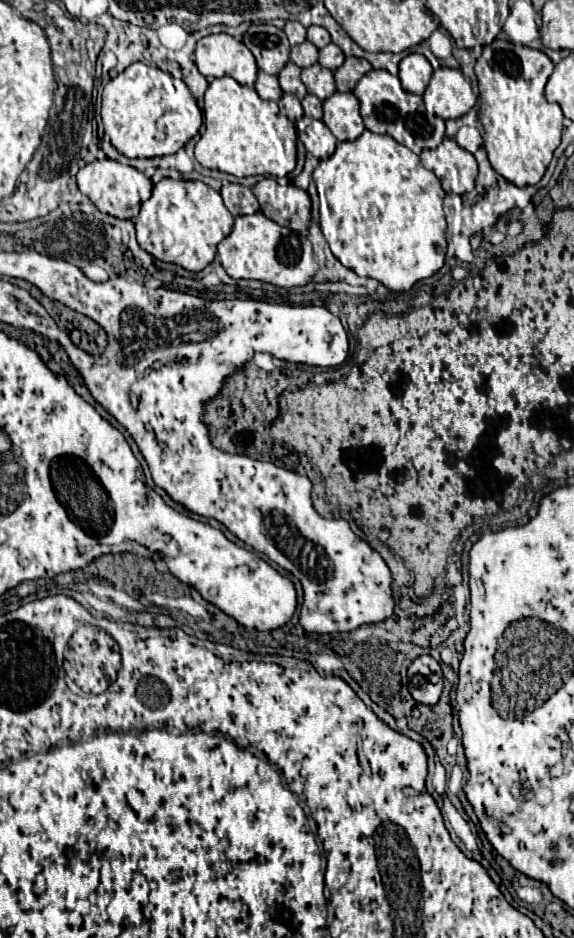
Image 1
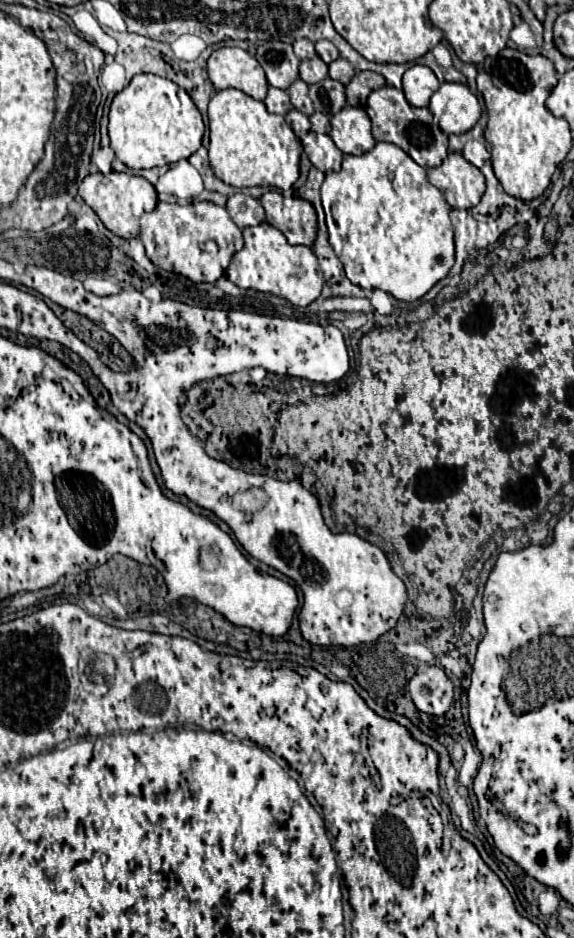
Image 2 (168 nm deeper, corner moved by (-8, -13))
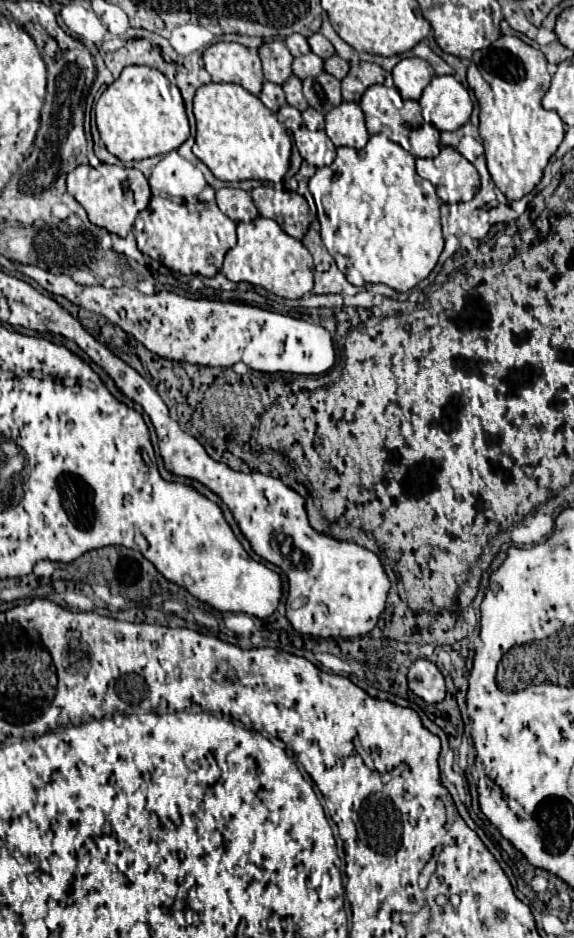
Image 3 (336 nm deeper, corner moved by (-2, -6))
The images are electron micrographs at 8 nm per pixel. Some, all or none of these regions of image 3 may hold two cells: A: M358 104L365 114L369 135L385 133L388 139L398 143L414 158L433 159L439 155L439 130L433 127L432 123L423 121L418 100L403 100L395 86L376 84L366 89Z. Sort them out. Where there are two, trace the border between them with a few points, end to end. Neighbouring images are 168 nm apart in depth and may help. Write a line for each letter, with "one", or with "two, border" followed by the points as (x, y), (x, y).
A: one

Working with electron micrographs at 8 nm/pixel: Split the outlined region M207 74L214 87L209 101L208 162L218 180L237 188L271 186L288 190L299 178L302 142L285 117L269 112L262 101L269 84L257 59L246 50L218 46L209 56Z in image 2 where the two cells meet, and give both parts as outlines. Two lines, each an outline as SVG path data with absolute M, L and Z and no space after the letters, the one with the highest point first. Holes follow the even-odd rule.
M221 45L215 48L206 63L214 91L236 88L255 100L266 98L270 87L265 71L246 50Z
M237 90L214 91L209 101L208 162L218 180L237 188L271 186L288 190L299 178L302 142L285 117L269 112L265 103Z

